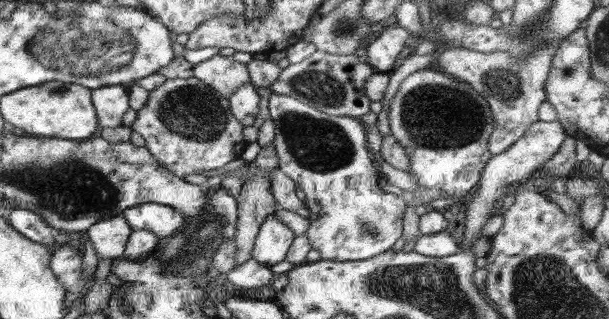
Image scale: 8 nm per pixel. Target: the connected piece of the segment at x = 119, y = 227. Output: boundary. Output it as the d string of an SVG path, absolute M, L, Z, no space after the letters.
M118 215L94 223L86 230L86 235L92 241L98 258L113 260L123 257L132 230L128 221L122 215Z

